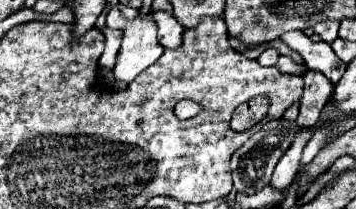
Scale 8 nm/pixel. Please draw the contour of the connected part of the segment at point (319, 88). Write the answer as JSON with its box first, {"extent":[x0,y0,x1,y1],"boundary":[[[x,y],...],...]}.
{"extent":[297,69,333,127],"boundary":[[[311,69],[303,75],[303,79],[305,79],[305,93],[301,99],[297,123],[303,127],[313,127],[319,119],[323,105],[327,103],[327,99],[333,93],[333,83],[327,81],[327,77],[323,73],[311,71]]]}

